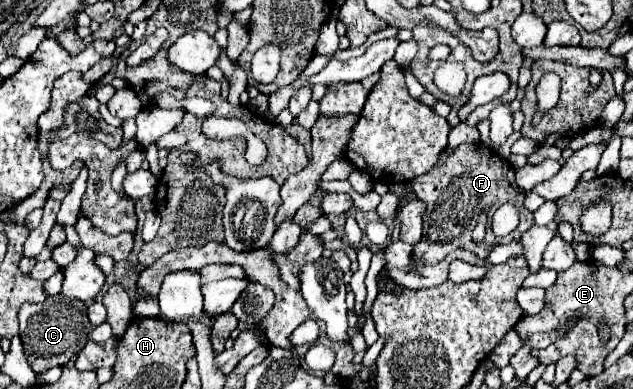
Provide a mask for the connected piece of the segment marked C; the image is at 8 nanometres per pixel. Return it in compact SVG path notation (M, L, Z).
M62 294L50 296L40 304L24 304L20 308L20 338L28 364L34 372L46 372L54 366L66 366L70 356L80 352L88 342L92 324L86 316L86 304L74 298L64 298Z

